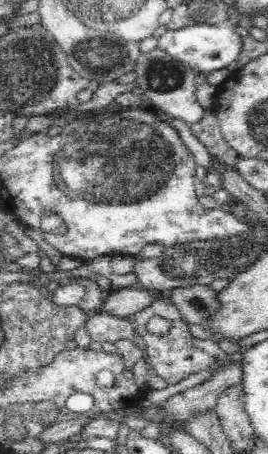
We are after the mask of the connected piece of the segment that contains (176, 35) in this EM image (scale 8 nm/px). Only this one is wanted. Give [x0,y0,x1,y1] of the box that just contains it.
[157,24,243,73]

